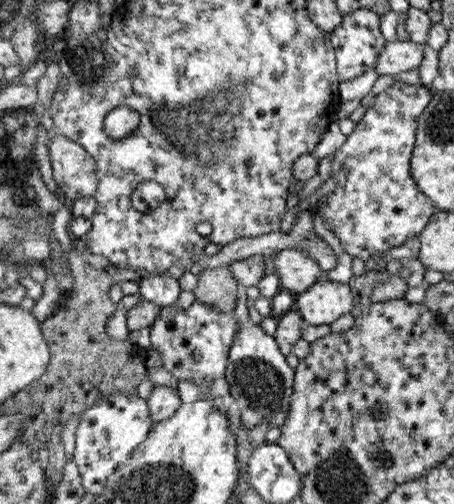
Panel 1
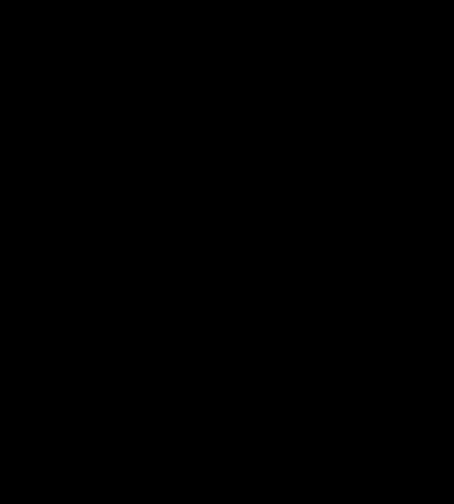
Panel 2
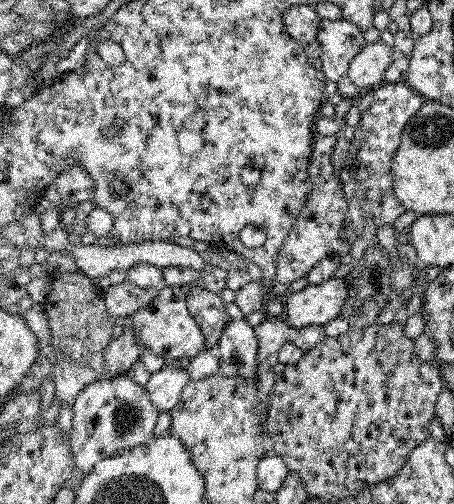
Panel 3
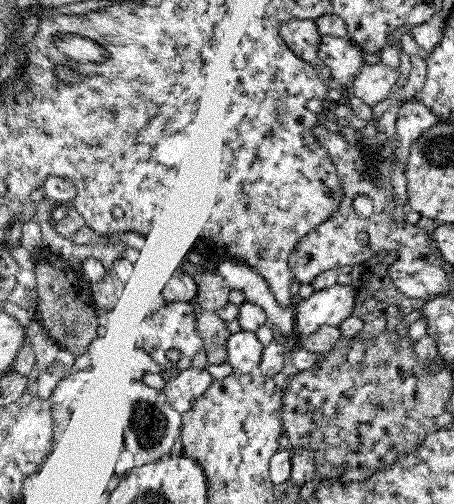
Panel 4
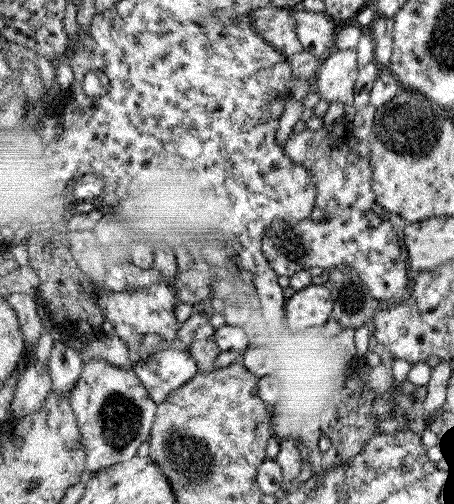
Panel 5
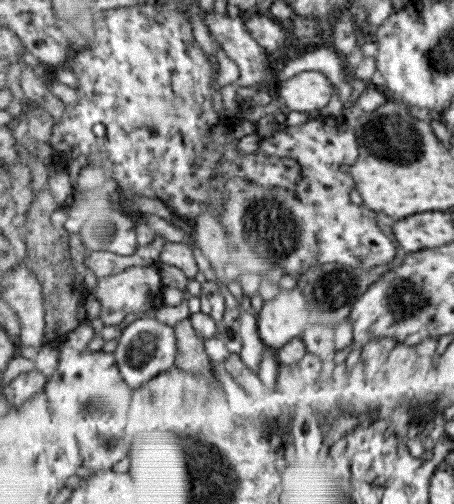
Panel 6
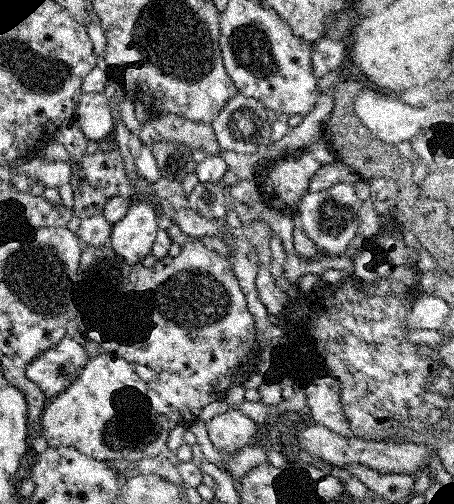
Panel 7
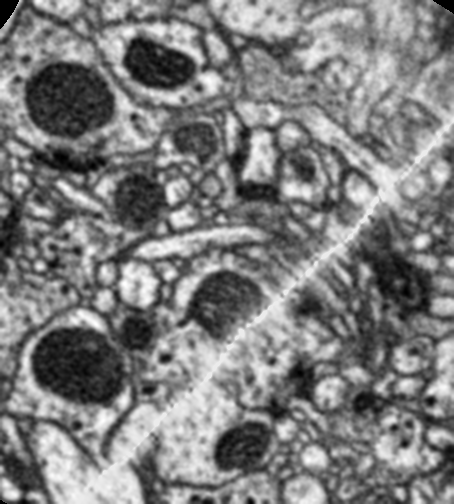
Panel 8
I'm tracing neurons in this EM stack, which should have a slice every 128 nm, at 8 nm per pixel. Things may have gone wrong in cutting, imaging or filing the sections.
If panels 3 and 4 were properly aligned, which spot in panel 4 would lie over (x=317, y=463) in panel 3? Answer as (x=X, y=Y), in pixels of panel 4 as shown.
(x=332, y=457)

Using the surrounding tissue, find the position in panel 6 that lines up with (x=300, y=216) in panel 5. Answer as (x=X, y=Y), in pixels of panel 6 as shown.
(x=292, y=201)

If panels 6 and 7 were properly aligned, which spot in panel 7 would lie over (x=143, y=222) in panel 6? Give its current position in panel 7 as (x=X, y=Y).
(x=301, y=240)

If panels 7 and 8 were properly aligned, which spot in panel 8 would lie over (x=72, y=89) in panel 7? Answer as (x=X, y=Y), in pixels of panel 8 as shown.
(x=3, y=199)

